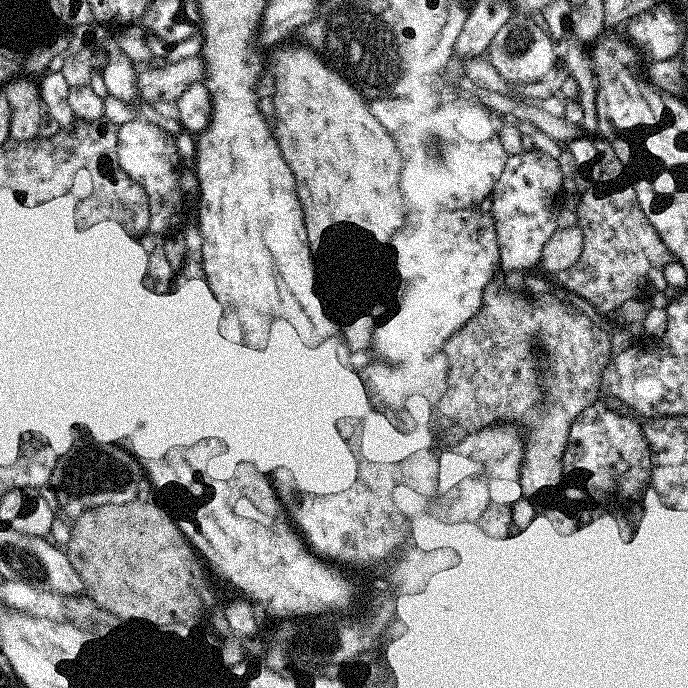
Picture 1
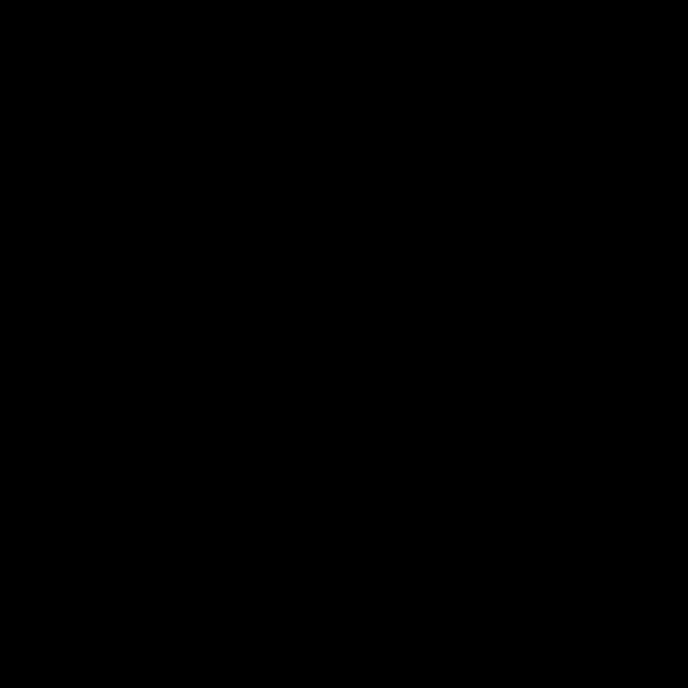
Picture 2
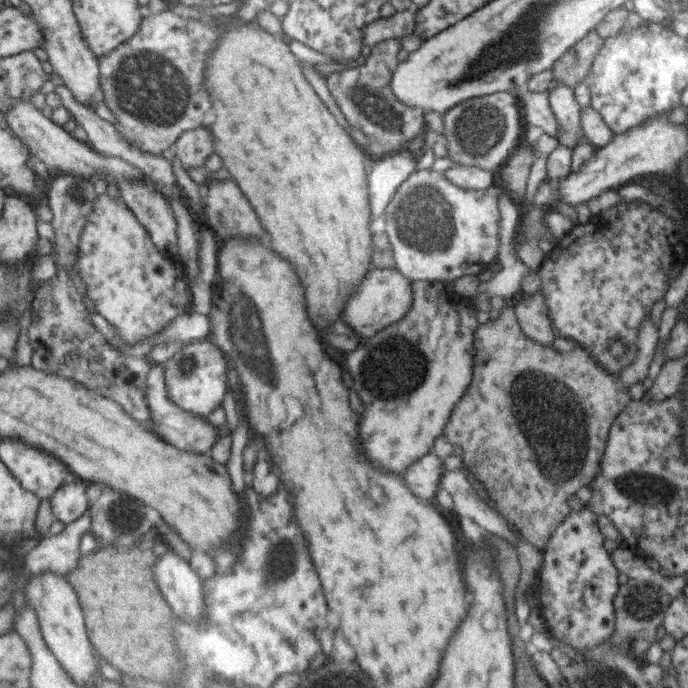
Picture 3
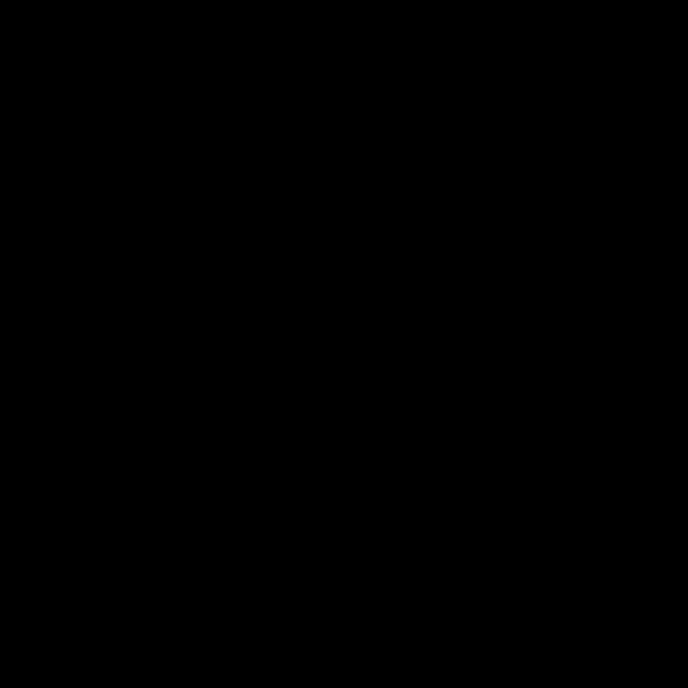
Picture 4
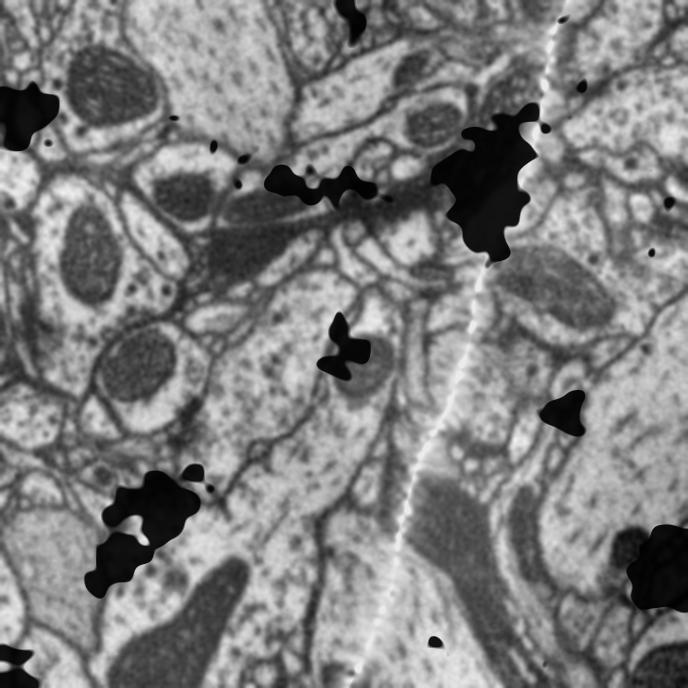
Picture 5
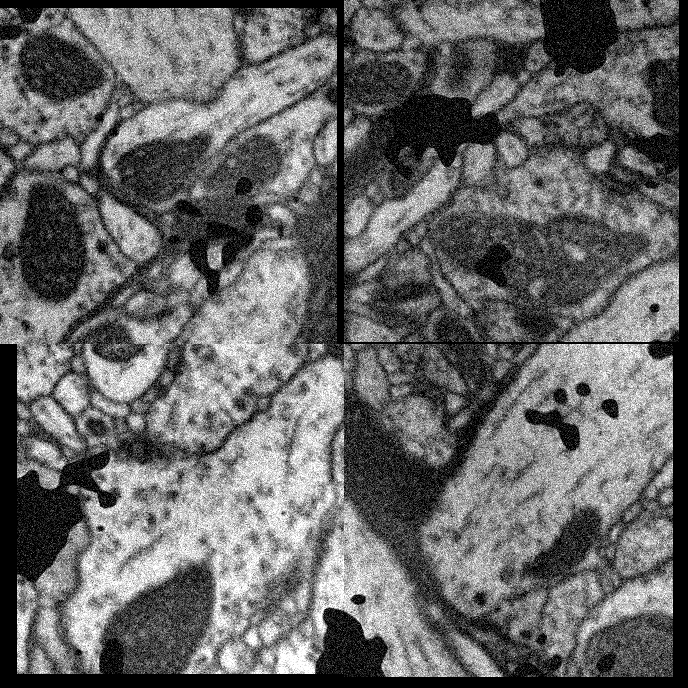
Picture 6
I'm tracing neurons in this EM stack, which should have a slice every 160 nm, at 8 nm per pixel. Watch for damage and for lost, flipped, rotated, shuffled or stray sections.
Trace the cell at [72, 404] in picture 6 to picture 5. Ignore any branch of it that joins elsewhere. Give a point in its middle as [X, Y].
[98, 423]

